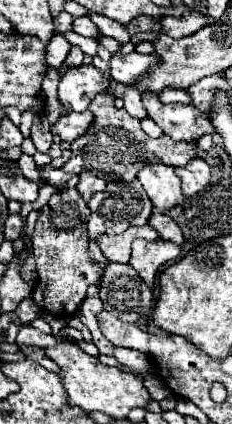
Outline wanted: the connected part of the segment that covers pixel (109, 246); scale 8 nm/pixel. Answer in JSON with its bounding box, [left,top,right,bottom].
[96,224,158,262]

